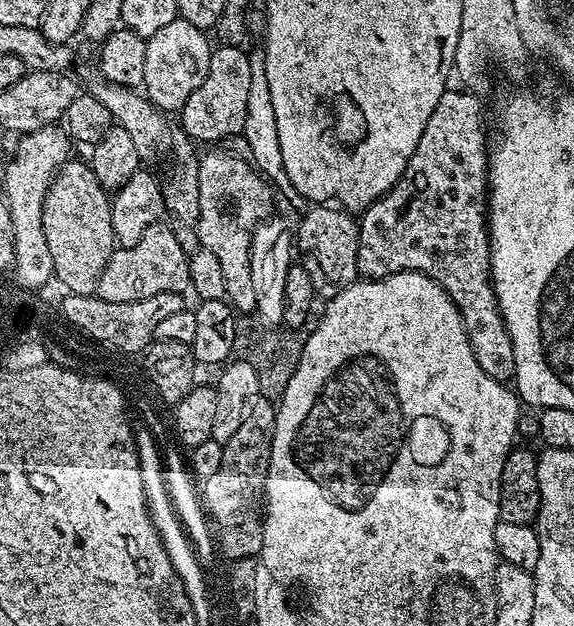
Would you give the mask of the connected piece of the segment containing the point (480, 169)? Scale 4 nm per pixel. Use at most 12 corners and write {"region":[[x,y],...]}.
{"region":[[449,89],[358,220],[363,279],[416,271],[515,377],[491,279],[484,100]]}

